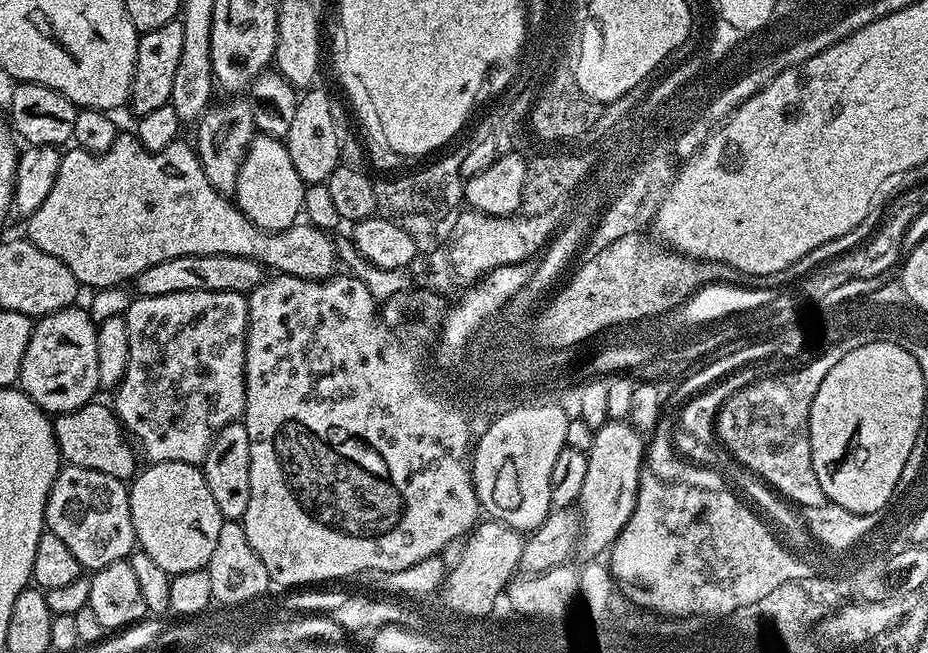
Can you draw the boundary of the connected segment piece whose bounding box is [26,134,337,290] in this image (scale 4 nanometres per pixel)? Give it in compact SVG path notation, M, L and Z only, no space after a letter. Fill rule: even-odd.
M120 134L117 135L114 146L110 146L105 152L99 154L87 152L86 149L75 146L69 147L67 151L61 155L54 190L50 190L50 194L46 194L46 202L42 202L42 206L38 206L38 210L34 210L31 216L27 217L28 232L26 232L26 236L34 246L38 246L38 250L46 250L46 254L54 254L54 258L66 262L66 266L70 266L76 281L85 289L115 288L125 282L135 281L136 276L142 274L142 270L154 266L157 262L166 262L166 258L182 258L182 254L234 254L242 258L256 260L259 264L264 265L265 269L271 270L273 273L297 276L307 280L327 280L337 271L336 244L331 240L333 237L329 233L323 232L321 228L316 228L307 222L294 223L281 232L267 232L258 226L254 226L244 216L244 211L241 208L237 208L231 199L225 198L221 193L214 190L214 186L210 186L210 182L200 165L200 160L196 157L195 147L191 143L177 142L166 146L166 150L151 152L142 147L135 135L124 136L124 134Z

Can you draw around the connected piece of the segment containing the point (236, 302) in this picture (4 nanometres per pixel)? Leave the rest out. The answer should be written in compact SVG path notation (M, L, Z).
M182 290L178 294L158 294L157 296L136 296L128 309L123 312L126 322L126 335L130 337L130 358L125 376L114 389L116 397L110 400L111 407L120 419L125 433L134 441L141 457L148 464L158 462L186 462L203 465L206 454L214 438L228 424L237 423L243 417L246 406L246 338L248 337L248 298L242 292L219 292L218 290Z

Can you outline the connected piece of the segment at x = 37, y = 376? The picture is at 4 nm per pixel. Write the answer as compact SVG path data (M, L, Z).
M84 306L63 308L49 316L39 317L32 325L26 354L22 354L22 366L18 381L20 391L25 392L38 407L49 414L73 412L81 408L83 404L93 403L95 396L92 395L101 391L98 380L97 327L98 325L91 320L87 307Z

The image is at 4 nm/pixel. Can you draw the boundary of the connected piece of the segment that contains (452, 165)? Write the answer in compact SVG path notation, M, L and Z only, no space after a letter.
M452 151L444 154L441 160L433 162L429 168L420 168L409 176L397 175L397 180L380 178L375 181L376 210L385 220L402 226L410 238L414 238L417 249L436 248L454 229L454 224L464 204L464 182L460 176L462 161Z

